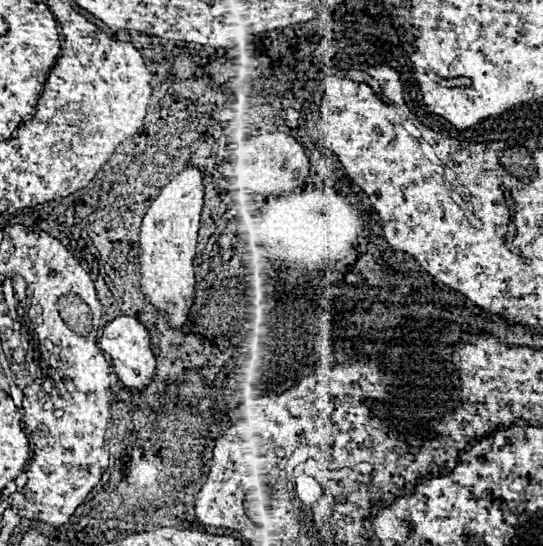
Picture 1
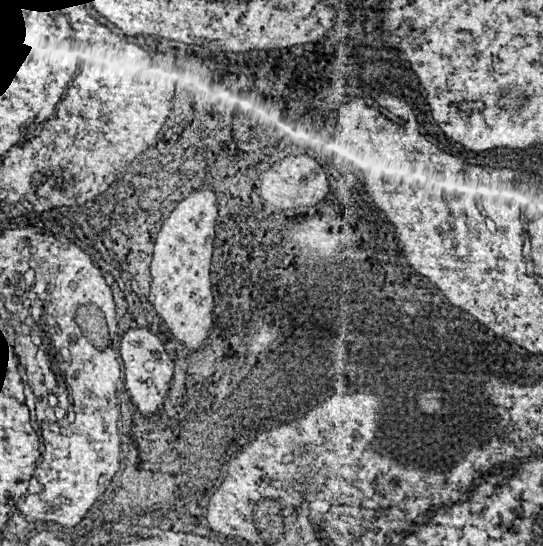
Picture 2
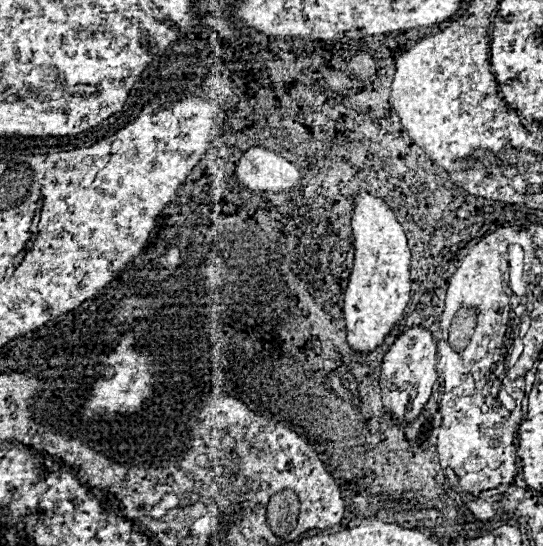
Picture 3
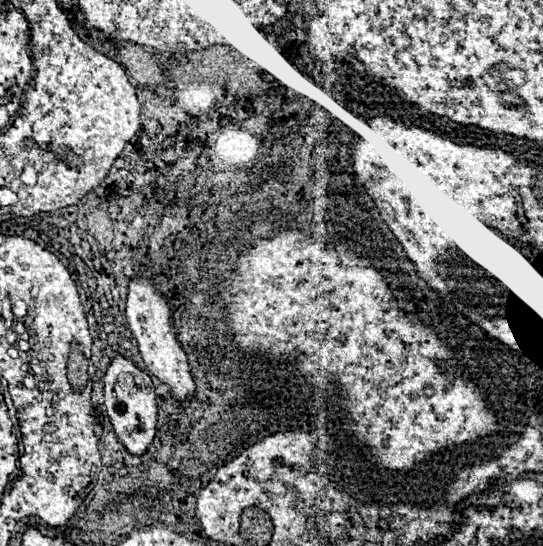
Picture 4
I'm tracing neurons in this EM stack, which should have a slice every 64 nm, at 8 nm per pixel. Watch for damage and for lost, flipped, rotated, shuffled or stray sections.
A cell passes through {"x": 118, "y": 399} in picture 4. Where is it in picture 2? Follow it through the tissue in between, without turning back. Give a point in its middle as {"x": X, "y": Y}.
{"x": 149, "y": 371}

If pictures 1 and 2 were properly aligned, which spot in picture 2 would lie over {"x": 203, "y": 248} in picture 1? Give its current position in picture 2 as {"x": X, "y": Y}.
{"x": 220, "y": 255}

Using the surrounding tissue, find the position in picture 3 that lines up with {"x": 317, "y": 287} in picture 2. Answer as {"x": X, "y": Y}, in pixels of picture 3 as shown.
{"x": 241, "y": 273}

